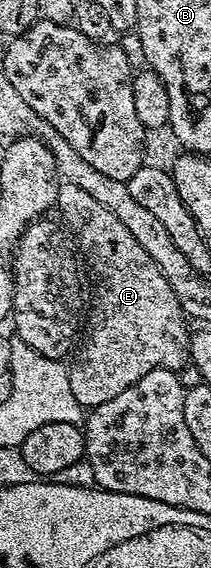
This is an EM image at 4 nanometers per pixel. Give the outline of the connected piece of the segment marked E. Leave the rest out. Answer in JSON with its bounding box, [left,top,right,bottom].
[59,181,191,407]

